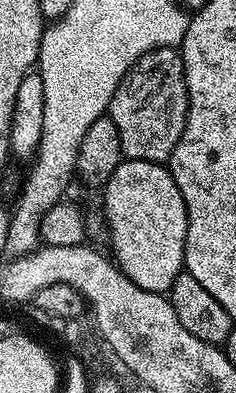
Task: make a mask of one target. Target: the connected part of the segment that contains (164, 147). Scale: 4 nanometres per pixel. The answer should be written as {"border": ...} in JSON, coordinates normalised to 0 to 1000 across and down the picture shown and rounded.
{"border":[[[742,122],[623,132],[513,204],[453,293],[500,321],[513,389],[538,405],[695,417],[729,397],[754,351],[771,351],[797,298],[797,221],[780,196],[780,153]]]}

